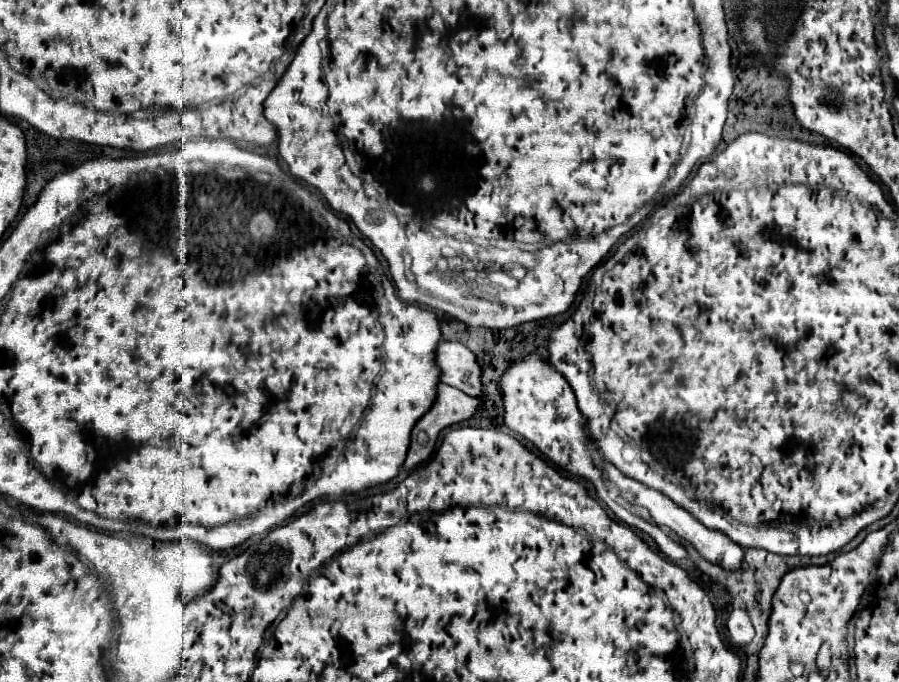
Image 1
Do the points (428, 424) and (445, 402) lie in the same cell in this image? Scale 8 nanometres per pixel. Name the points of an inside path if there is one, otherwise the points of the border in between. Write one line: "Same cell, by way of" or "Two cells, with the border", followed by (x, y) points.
Same cell, by way of (434, 412)

